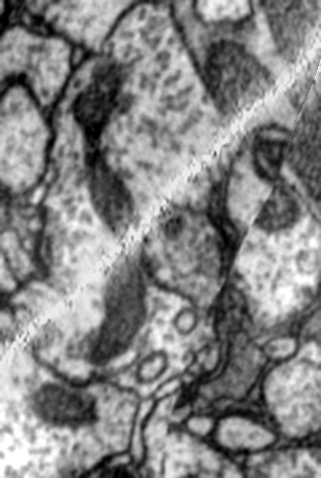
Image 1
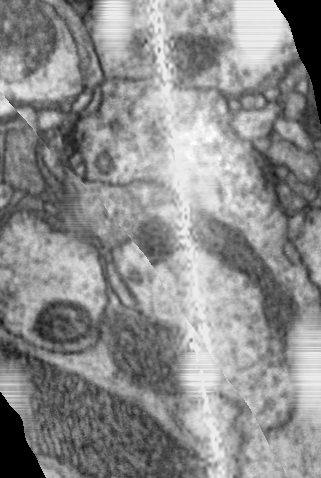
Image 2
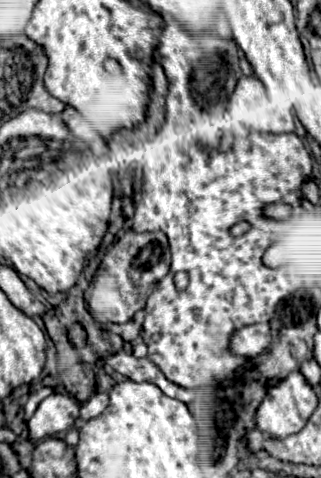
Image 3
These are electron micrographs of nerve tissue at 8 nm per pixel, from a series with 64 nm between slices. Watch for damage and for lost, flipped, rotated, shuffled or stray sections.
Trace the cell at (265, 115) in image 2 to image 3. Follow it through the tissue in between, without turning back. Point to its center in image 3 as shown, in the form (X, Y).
(253, 340)

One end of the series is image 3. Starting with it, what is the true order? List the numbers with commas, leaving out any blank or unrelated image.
3, 1, 2

